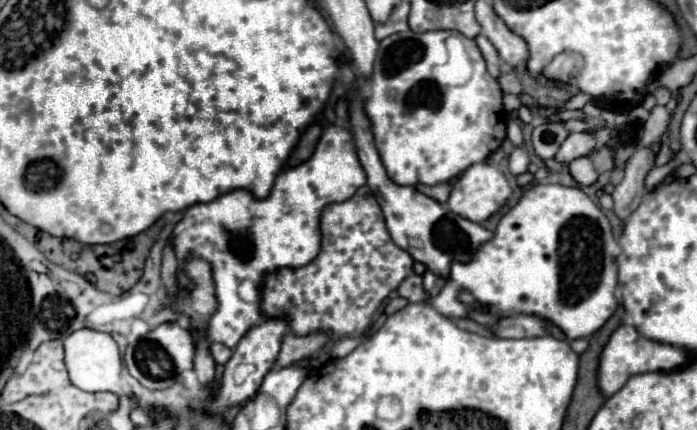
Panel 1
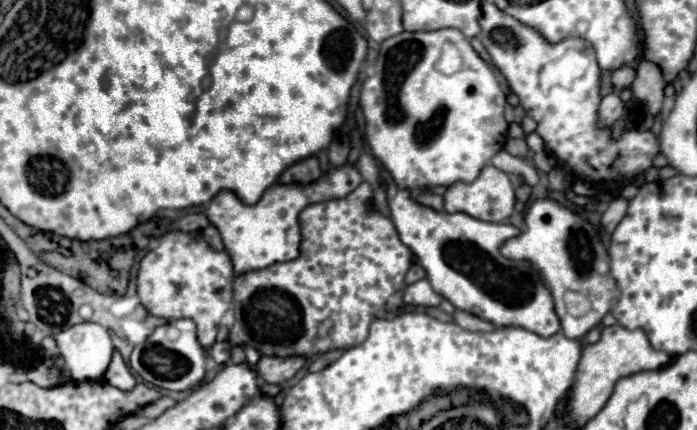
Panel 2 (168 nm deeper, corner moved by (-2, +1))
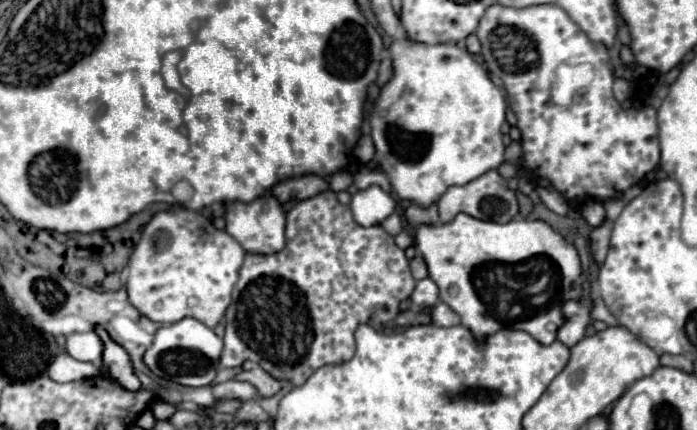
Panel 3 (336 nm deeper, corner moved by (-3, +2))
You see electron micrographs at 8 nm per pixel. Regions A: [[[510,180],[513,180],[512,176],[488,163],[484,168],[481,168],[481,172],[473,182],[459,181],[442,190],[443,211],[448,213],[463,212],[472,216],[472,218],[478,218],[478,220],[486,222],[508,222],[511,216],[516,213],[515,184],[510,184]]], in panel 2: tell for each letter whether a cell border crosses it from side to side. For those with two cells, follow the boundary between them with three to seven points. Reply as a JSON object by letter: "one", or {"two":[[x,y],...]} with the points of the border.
{"A":"one"}

